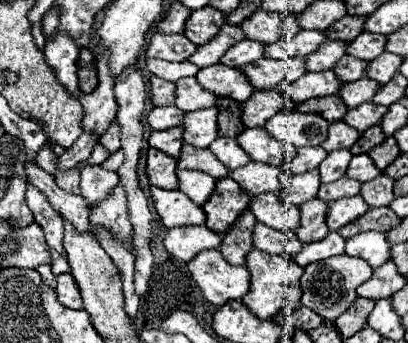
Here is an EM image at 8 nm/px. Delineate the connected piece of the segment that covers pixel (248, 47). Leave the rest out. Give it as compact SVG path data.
M242 40L238 44L234 44L234 48L228 48L226 54L222 56L220 64L224 66L234 66L234 68L240 68L244 64L250 64L258 58L264 56L264 46L260 42L254 42L254 40Z

